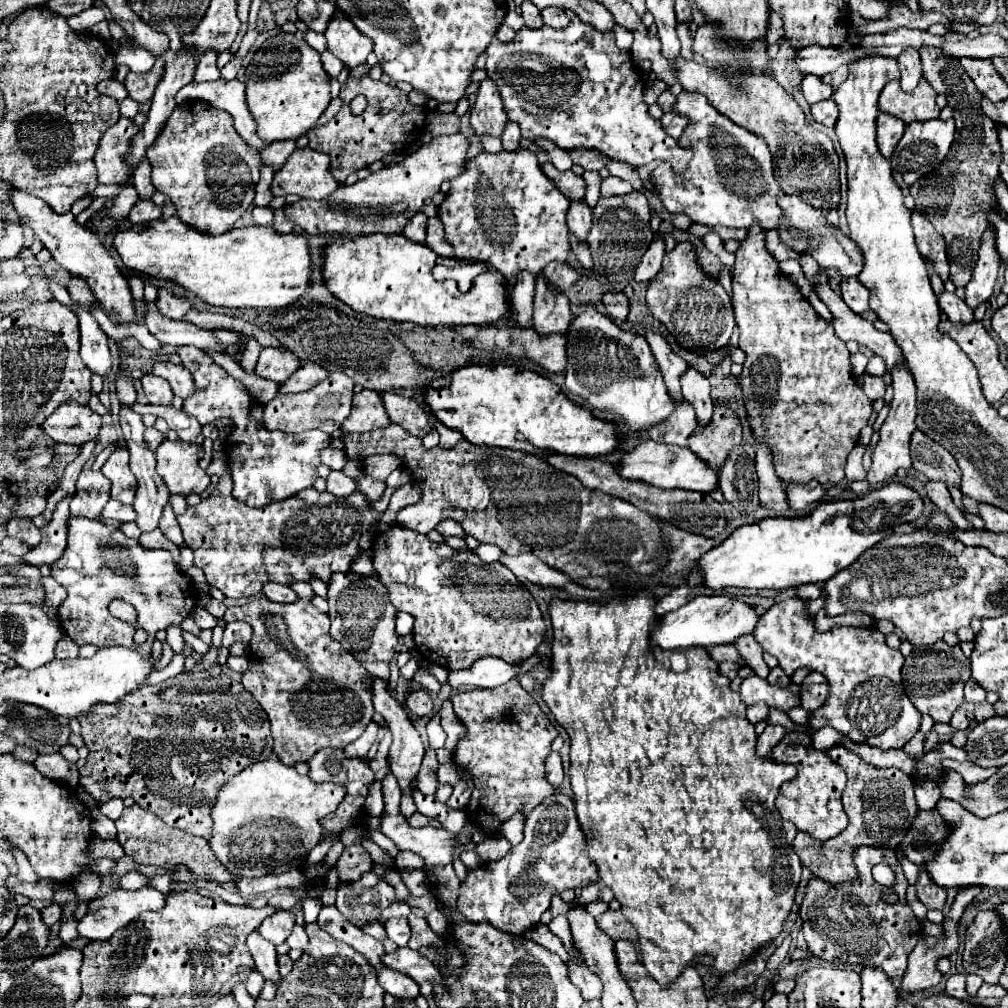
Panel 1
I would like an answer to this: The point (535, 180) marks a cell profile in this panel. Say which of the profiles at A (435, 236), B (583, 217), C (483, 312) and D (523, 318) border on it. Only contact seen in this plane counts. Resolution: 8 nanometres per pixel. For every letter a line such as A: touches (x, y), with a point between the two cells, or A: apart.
A: touches (444, 236)
B: touches (566, 215)
C: touches (501, 275)
D: touches (517, 276)

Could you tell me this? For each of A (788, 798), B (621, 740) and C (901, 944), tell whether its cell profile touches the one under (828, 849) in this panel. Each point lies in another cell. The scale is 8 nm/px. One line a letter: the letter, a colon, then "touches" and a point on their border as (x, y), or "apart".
A: touches (842, 803)
B: touches (794, 850)
C: touches (854, 864)

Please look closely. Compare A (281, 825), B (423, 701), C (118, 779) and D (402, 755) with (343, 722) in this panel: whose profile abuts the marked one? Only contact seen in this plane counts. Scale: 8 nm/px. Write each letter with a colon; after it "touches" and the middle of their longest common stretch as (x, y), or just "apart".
A: touches (284, 763)
B: apart
C: touches (262, 710)
D: touches (372, 696)

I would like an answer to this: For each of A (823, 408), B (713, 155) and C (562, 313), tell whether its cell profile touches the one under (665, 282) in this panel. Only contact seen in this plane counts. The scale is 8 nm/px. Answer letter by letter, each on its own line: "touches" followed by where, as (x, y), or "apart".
A: touches (733, 312)
B: apart
C: apart

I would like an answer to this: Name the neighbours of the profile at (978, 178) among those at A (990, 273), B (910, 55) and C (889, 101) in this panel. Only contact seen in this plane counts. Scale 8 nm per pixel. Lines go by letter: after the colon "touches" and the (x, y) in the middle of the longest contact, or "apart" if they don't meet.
A: touches (977, 256)
B: touches (921, 62)
C: touches (930, 84)

